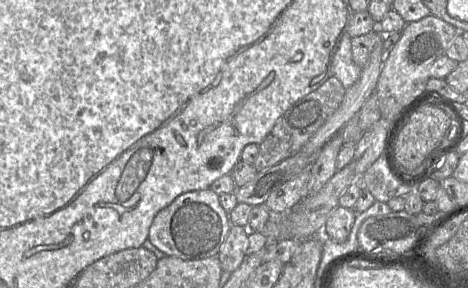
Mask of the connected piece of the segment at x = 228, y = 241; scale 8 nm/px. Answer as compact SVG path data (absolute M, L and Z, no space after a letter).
M232 225L230 231L220 247L218 258L222 271L234 272L246 257L249 229Z

